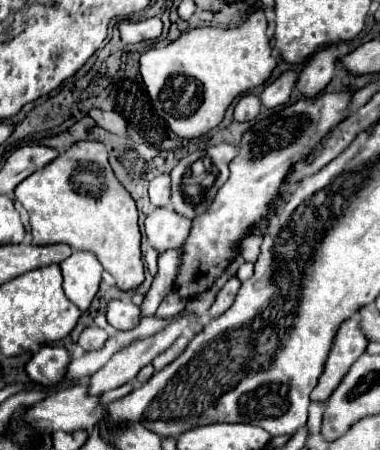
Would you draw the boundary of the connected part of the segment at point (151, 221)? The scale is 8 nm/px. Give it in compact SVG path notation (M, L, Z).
M156 208L146 218L146 238L160 254L170 248L180 248L192 228L192 222L172 208Z

